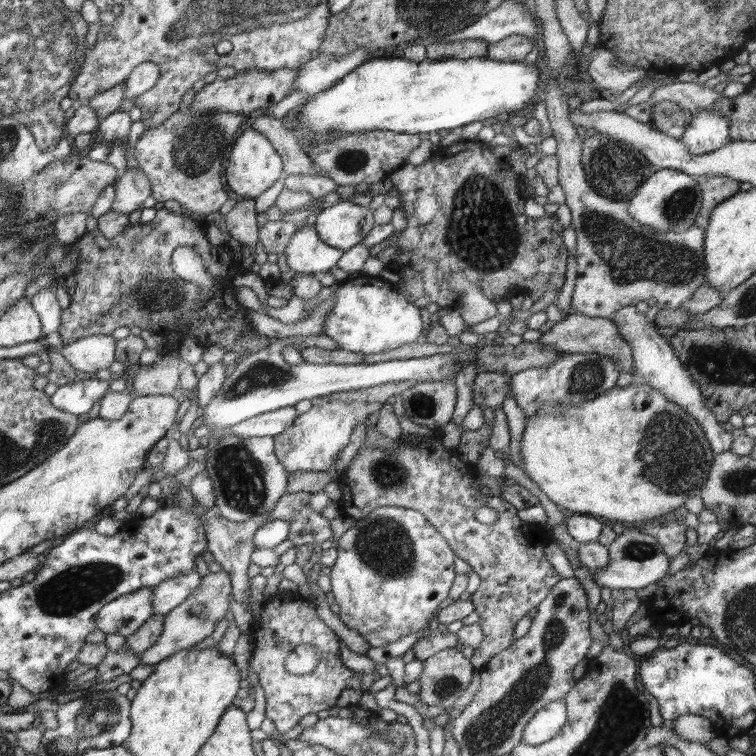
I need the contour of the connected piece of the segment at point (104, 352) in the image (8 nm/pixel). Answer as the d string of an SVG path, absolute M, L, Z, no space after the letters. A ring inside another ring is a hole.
M98 334L86 336L64 345L60 351L64 358L72 365L72 368L81 372L96 372L110 368L116 360L116 342L112 334Z

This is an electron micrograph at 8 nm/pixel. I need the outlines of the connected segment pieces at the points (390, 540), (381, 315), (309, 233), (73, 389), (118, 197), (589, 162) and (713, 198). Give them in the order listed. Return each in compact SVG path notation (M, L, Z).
M396 506L376 508L369 516L356 519L356 524L340 537L337 547L339 553L330 567L331 592L340 606L339 617L348 628L358 631L371 647L410 637L422 627L430 632L430 622L438 618L442 602L450 598L457 581L460 555L420 511Z
M362 274L349 279L339 279L334 296L334 307L324 319L324 334L338 344L338 347L356 354L378 354L392 349L400 349L404 345L420 340L422 334L422 318L420 308L405 297L398 286L389 283L384 278L376 275Z
M306 223L290 237L282 254L294 272L315 276L336 271L337 262L343 257L342 250L322 241L316 227Z
M100 377L81 378L78 382L72 381L59 386L50 398L54 406L80 416L92 410L92 406L108 392L109 386L110 383Z
M126 168L114 184L113 210L130 214L134 210L142 209L144 200L152 194L150 180L140 168Z
M595 133L584 140L581 161L585 165L586 174L590 184L598 193L617 201L627 201L633 196L634 191L654 172L657 168L644 159L644 154L626 143L620 143L610 139L604 133Z
M702 175L697 181L702 182L702 190L706 190L706 206L702 206L702 218L698 218L697 225L705 228L713 210L740 192L740 182L722 175Z

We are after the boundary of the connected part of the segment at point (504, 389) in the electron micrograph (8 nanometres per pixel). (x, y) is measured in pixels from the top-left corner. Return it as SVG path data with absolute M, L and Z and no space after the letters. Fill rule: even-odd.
M478 372L474 378L474 406L482 406L493 410L502 406L506 396L510 394L512 375L505 372Z

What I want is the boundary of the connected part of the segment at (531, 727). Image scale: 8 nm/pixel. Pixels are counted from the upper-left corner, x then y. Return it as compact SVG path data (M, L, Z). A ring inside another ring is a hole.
M564 698L550 702L544 709L538 710L529 721L523 734L523 743L538 746L549 742L561 733L568 718Z

